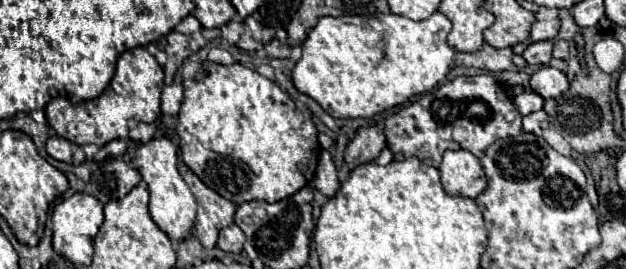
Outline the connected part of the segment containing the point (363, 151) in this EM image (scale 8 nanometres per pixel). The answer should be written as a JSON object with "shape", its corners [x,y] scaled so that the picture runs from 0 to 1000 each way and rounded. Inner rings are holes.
{"shape":[[[602,461],[580,468],[558,528],[551,558],[551,602],[558,610],[558,625],[567,625],[583,602],[596,602],[615,543],[618,543],[618,513]]]}

